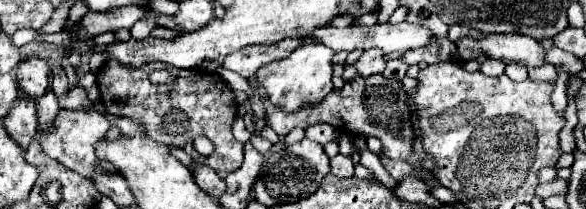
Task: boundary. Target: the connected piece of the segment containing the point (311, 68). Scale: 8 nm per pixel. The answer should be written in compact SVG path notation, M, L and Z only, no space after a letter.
M309 42L293 50L285 60L261 66L257 70L257 80L263 84L275 106L281 106L285 112L295 112L307 104L321 102L333 90L333 56L335 52L331 48L319 42Z

